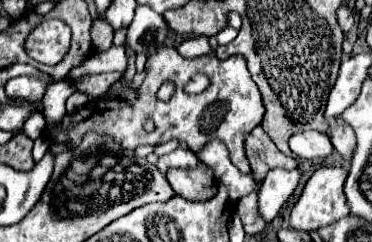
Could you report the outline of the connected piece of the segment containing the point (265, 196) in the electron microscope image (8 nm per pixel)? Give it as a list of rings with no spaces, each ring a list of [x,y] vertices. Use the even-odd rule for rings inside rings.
[[[272,169],[272,171],[268,171],[268,175],[264,177],[260,191],[258,191],[258,213],[266,223],[270,223],[278,215],[280,207],[294,193],[298,179],[300,179],[298,169],[292,169],[292,171]]]

